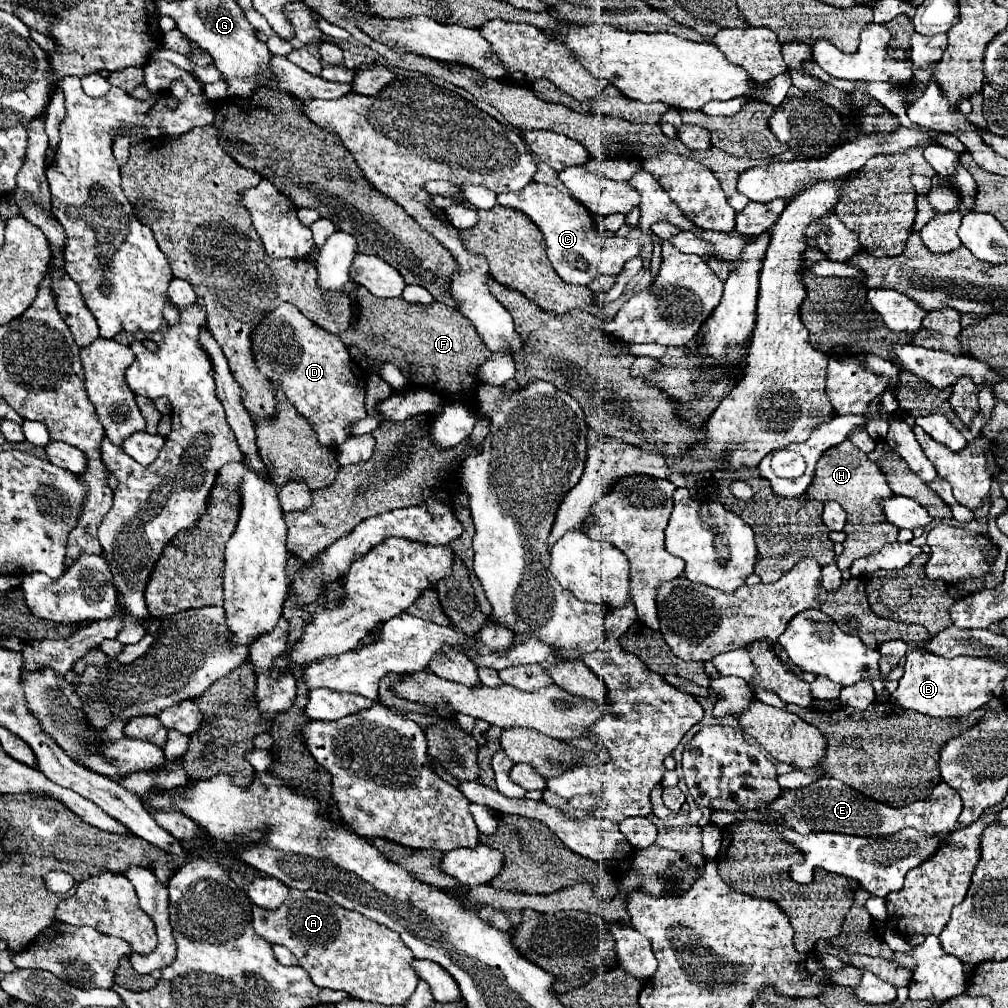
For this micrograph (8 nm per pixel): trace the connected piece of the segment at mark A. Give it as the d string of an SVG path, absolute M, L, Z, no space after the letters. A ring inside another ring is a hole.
M291 889L287 901L275 911L253 905L253 927L255 927L257 935L261 935L271 945L275 945L275 943L283 945L291 953L295 953L295 957L299 959L299 965L309 971L313 983L319 987L341 989L341 991L349 993L351 997L357 997L361 1001L381 1003L381 1005L403 1005L405 999L417 987L419 979L411 967L411 961L415 957L411 955L411 949L403 945L399 933L383 927L381 923L375 923L373 919L367 919L365 915L361 915L357 911L339 907L331 897L327 897L321 891Z

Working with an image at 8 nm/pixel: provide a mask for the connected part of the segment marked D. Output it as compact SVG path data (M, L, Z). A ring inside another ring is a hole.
M281 303L275 311L271 311L253 331L253 353L257 369L267 375L273 383L281 383L285 395L295 405L295 409L315 427L321 445L341 445L349 437L349 425L367 415L365 411L365 371L351 363L351 357L341 343L341 339L333 333L327 333L311 319L307 319L297 307L291 303Z

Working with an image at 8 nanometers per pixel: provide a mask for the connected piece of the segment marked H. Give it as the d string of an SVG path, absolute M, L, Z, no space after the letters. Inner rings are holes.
M843 441L841 445L831 447L819 459L817 475L807 487L807 499L821 503L837 501L847 513L847 523L843 529L847 539L843 541L843 553L837 557L837 565L841 571L847 571L855 559L873 555L885 545L897 541L899 529L887 523L883 519L883 511L879 511L879 499L889 499L891 495L893 491L889 489L883 471L851 441Z

